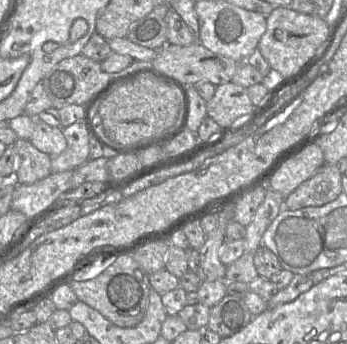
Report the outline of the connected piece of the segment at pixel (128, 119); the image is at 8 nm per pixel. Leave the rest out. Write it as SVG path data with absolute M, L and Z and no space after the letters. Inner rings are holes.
M149 73L116 85L99 104L105 133L120 147L148 141L173 131L183 120L185 99L181 91Z

